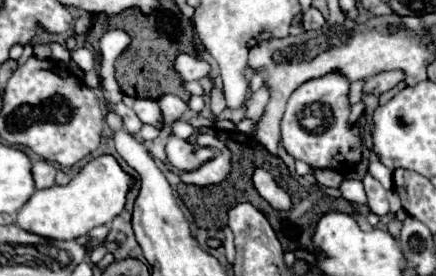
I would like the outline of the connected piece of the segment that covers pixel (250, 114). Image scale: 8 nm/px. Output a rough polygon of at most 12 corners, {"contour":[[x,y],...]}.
{"contour":[[267,88],[245,102],[245,118],[257,122],[267,104]]}

